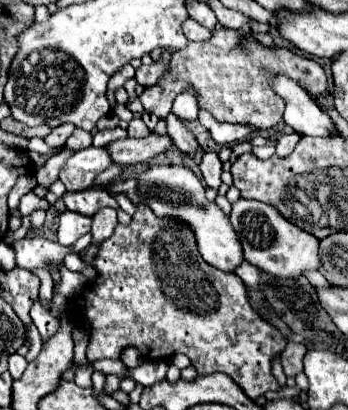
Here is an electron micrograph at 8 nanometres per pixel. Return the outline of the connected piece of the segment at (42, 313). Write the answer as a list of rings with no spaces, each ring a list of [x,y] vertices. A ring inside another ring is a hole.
[[[34,301],[32,309],[30,309],[30,317],[32,317],[32,323],[38,327],[42,339],[48,339],[52,333],[58,331],[60,323],[56,317],[52,317],[52,313],[48,309],[44,309],[40,305],[40,301]]]

